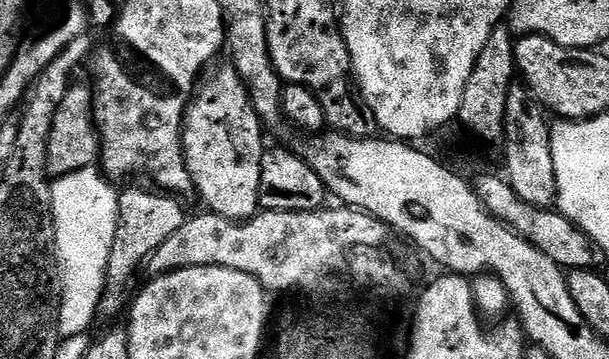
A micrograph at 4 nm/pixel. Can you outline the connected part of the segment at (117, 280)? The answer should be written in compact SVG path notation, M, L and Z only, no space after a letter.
M134 188L119 195L114 245L107 261L107 280L97 309L101 319L112 318L127 309L130 300L128 288L134 274L186 220L186 214L175 197L154 192Z

